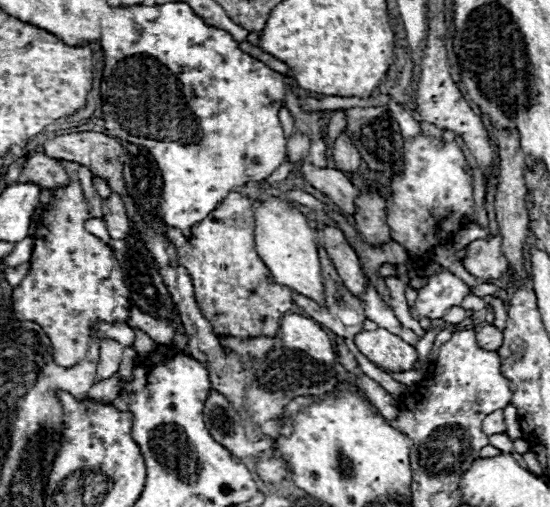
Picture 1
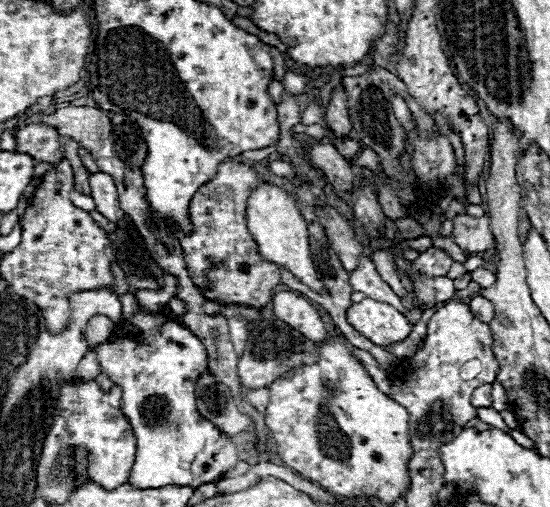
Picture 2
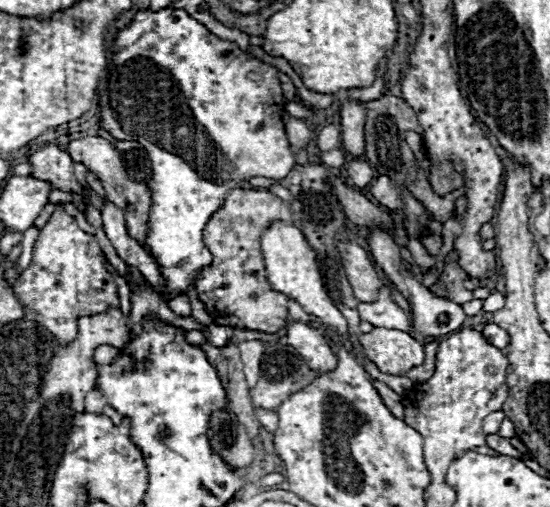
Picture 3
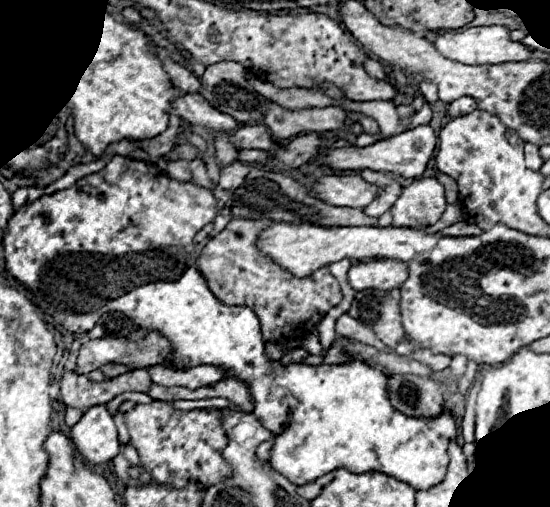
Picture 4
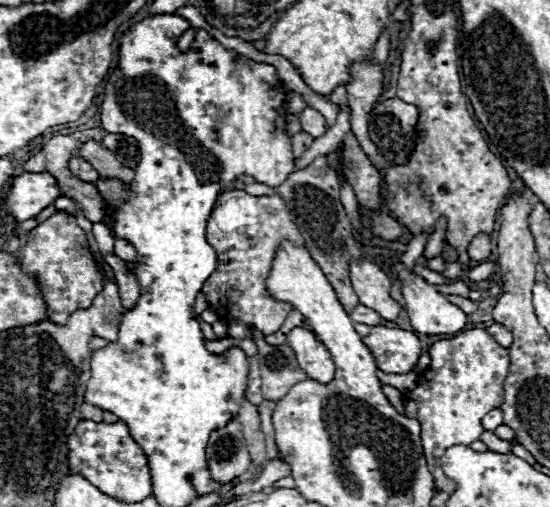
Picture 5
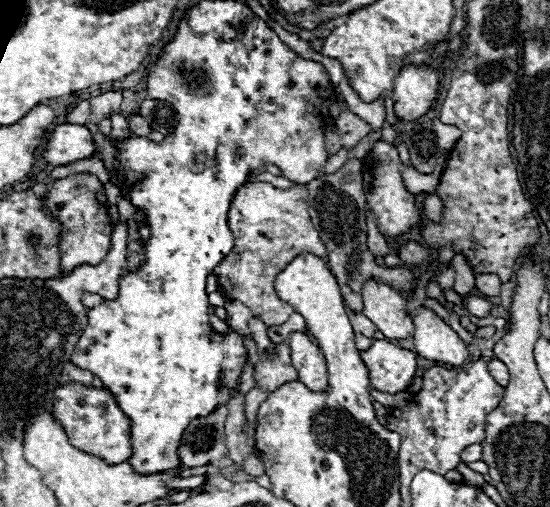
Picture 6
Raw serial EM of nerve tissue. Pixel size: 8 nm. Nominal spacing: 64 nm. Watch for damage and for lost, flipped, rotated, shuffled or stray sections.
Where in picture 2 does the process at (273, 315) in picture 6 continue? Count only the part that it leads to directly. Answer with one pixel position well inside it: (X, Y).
(220, 256)

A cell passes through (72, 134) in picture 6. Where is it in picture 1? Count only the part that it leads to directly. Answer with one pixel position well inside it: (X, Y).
(10, 219)

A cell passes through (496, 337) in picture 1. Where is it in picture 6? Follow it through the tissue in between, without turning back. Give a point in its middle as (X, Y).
(497, 368)

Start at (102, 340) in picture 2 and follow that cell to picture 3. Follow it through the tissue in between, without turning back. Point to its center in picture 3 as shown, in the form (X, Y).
(104, 354)

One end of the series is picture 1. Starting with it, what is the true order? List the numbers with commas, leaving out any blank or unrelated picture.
1, 2, 3, 4, 5, 6

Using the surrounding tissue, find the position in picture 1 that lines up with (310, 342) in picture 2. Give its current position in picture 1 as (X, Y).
(321, 369)

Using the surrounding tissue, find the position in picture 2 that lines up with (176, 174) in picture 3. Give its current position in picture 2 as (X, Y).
(165, 147)

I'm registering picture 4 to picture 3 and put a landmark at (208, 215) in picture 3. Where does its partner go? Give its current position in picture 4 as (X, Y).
(207, 290)

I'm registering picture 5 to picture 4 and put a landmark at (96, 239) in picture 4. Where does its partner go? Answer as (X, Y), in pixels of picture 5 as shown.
(193, 94)

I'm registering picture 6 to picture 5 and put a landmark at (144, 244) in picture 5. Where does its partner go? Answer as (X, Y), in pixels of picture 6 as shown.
(164, 216)

